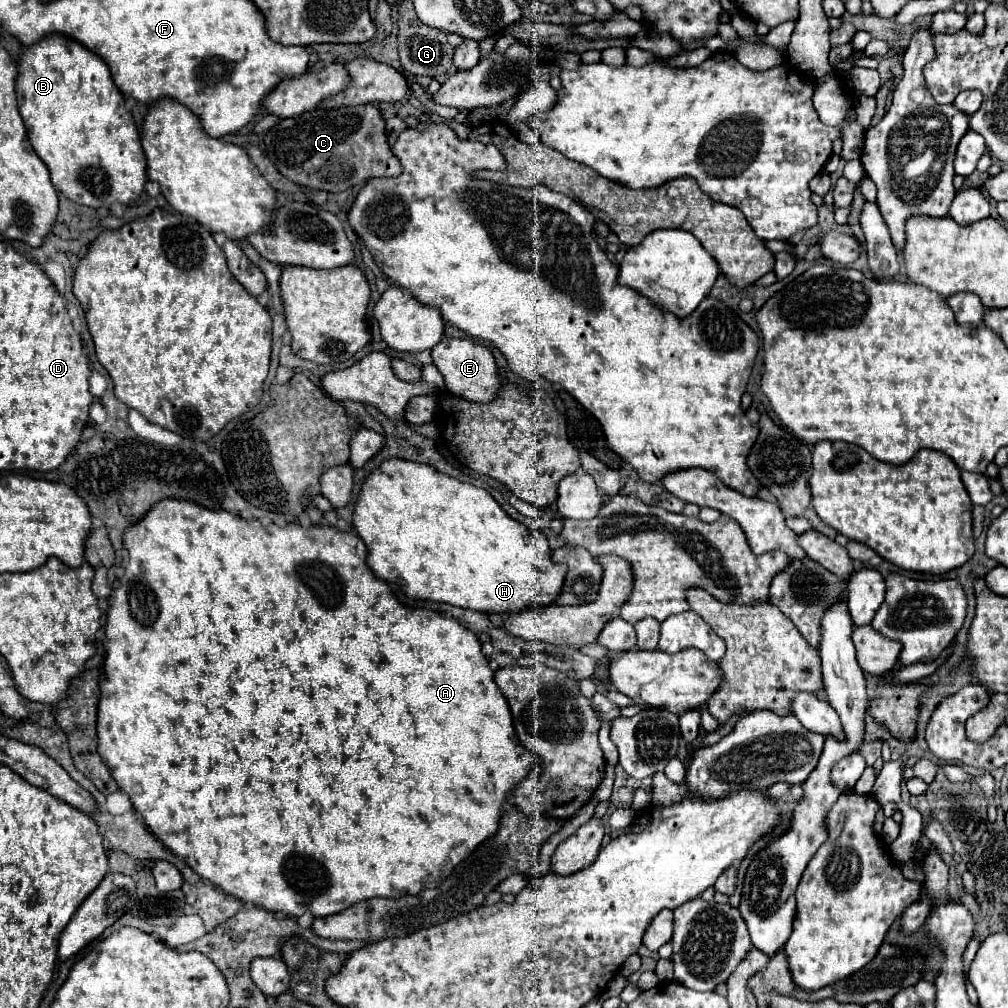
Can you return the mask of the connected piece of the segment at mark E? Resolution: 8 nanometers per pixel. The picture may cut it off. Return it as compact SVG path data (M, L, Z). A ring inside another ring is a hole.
M443 338L433 350L433 364L435 368L441 372L443 380L445 380L445 388L469 402L491 402L491 398L495 398L497 390L499 390L499 378L497 378L497 366L495 366L495 358L491 354L491 350L483 344L477 344L469 338Z

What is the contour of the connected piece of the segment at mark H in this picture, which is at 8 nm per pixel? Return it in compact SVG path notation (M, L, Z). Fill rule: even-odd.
M389 458L381 466L377 466L371 474L365 476L365 480L361 484L361 490L359 490L359 496L357 496L357 502L353 506L353 528L367 546L367 566L375 574L375 578L397 586L407 598L447 602L451 606L469 608L469 610L477 610L477 612L499 612L499 614L519 612L519 610L523 610L525 606L531 606L531 604L549 606L557 598L557 592L561 590L563 578L565 578L565 572L567 572L567 566L551 562L551 552L549 552L549 544L547 544L545 534L539 532L539 530L531 532L527 526L509 518L487 490L477 488L473 484L467 484L467 482L461 482L457 478L451 478L451 476L435 470L433 466L417 464L417 462L401 460L401 458Z

